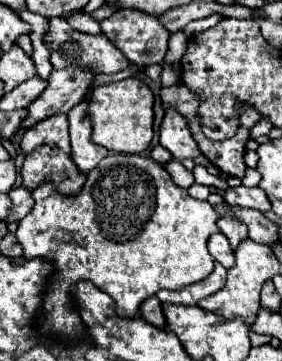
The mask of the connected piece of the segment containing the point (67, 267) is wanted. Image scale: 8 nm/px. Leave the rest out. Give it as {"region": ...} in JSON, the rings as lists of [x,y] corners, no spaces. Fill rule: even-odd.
{"region":[[[109,154],[89,174],[81,194],[61,196],[51,182],[43,182],[33,190],[35,206],[19,220],[17,240],[23,246],[25,258],[49,258],[55,264],[55,274],[45,294],[43,318],[39,330],[49,336],[65,338],[69,342],[82,340],[87,328],[79,318],[71,318],[71,286],[79,280],[91,280],[99,290],[107,292],[115,304],[119,316],[139,316],[143,300],[153,296],[161,288],[183,288],[213,272],[213,256],[207,250],[211,234],[219,232],[217,212],[209,202],[195,200],[185,188],[177,186],[165,168],[147,156],[139,154]]]}

